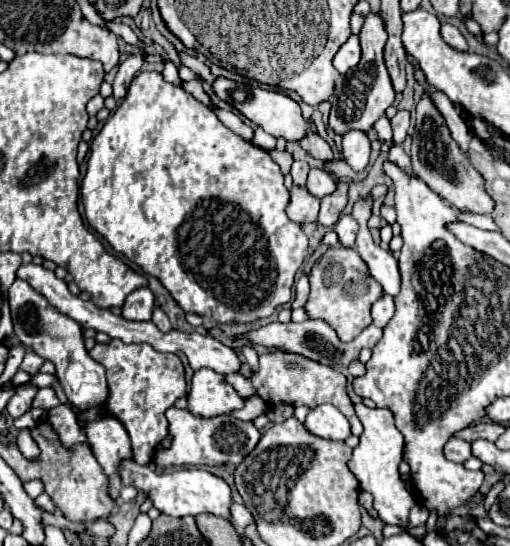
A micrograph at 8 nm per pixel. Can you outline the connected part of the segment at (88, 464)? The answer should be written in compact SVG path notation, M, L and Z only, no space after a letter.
M46 421L38 427L32 429L32 437L40 447L40 457L36 461L30 461L28 473L22 477L22 481L32 481L32 479L42 479L46 485L46 491L54 505L64 513L68 521L80 521L80 523L90 523L94 519L106 517L114 501L108 495L108 477L104 475L100 463L92 455L90 447L86 443L76 443L70 449L66 449L56 431L52 431L52 425Z

